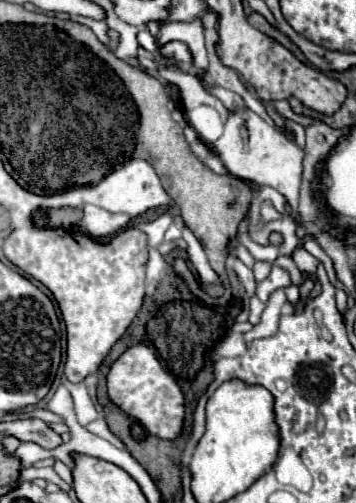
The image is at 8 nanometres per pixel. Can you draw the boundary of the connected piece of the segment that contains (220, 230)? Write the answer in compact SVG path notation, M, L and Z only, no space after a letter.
M61 20L59 28L65 30L77 42L87 44L93 50L93 54L97 54L101 60L105 60L117 72L117 76L125 82L125 86L127 86L129 94L133 96L137 110L139 110L139 134L137 134L137 146L135 146L133 156L147 160L155 168L157 176L163 182L163 188L171 196L173 204L181 210L181 218L183 218L185 226L203 244L203 248L207 250L211 268L221 278L221 284L225 288L229 288L229 278L225 272L225 260L229 256L227 246L229 246L229 240L237 234L237 226L249 210L251 186L235 176L229 176L229 174L221 176L221 174L211 172L205 164L201 164L193 156L193 152L189 150L189 146L183 138L183 128L171 118L171 112L167 108L169 98L165 94L165 86L157 78L149 76L141 68L129 66L127 62L115 58L115 54L111 50L107 50L97 40L97 36L91 32L91 28L81 26L77 22L69 22L69 20Z

